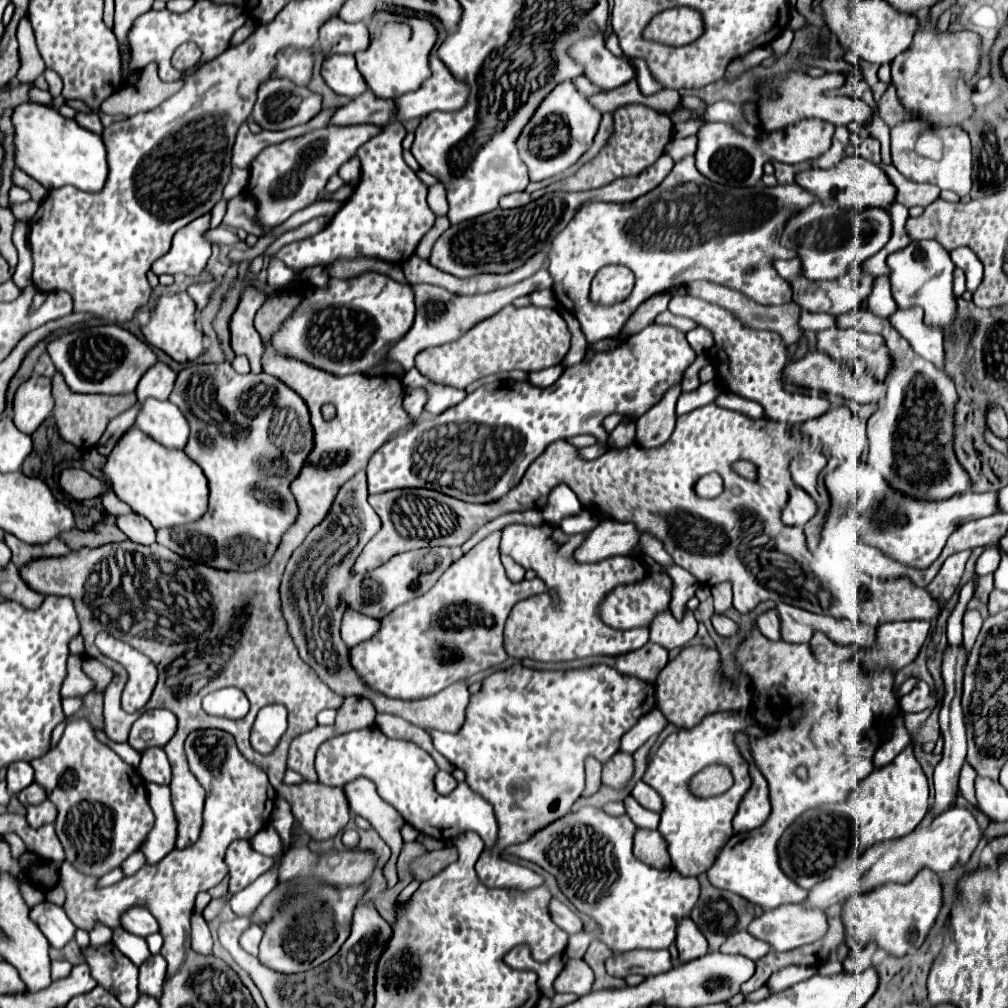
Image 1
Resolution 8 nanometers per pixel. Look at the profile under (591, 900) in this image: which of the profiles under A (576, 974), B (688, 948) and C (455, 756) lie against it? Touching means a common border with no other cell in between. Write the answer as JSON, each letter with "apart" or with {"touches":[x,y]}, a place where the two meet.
{"A":{"touches":[575,957]},"B":{"touches":[677,927]},"C":{"touches":[536,831]}}

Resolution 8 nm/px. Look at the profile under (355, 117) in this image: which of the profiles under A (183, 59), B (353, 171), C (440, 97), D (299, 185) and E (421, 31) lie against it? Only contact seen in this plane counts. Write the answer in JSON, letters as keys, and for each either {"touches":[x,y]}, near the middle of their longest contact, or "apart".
{"A":"apart","B":"apart","C":{"touches":[394,109]},"D":{"touches":[354,125]},"E":{"touches":[379,96]}}

